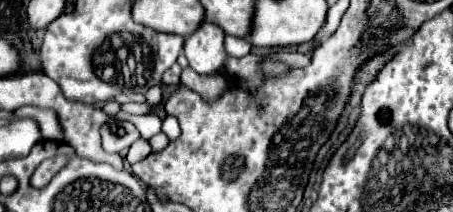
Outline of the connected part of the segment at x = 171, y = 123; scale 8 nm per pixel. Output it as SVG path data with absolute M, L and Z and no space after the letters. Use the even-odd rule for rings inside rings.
M167 115L165 121L163 121L163 133L169 137L169 141L175 141L179 135L181 135L181 129L179 129L179 123L175 117Z

